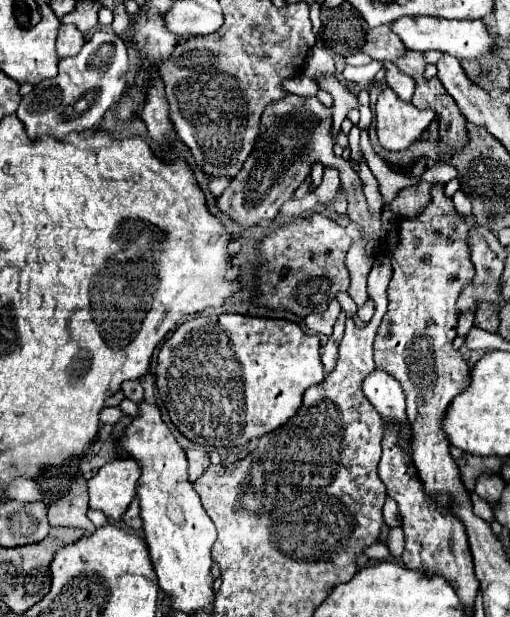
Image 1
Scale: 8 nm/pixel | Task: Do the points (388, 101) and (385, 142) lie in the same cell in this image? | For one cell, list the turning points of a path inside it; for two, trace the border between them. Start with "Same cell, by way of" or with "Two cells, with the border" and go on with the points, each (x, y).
Same cell, by way of (385, 110), (390, 132)

